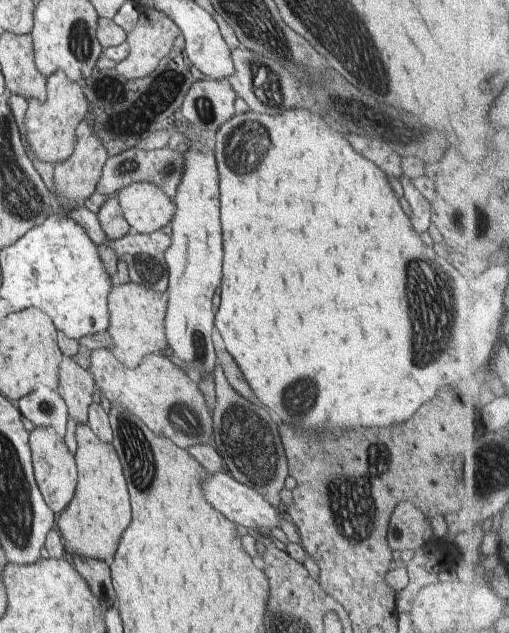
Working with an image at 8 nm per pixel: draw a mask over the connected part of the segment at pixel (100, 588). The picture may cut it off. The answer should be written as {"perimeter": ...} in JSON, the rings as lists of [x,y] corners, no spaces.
{"perimeter":[[[80,553],[73,555],[73,561],[76,571],[90,585],[90,591],[102,601],[102,615],[105,615],[107,609],[117,605],[109,563],[102,559],[82,556]]]}

